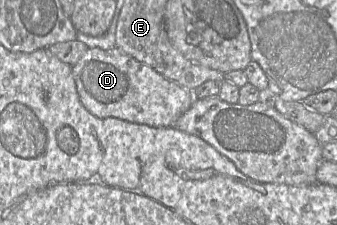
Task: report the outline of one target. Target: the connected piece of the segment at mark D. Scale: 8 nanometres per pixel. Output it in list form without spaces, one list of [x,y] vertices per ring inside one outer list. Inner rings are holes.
[[[117,47],[108,50],[89,48],[72,66],[72,74],[81,103],[91,114],[99,118],[118,118],[157,128],[173,127],[195,100],[192,91],[182,88],[176,82],[167,79],[152,67],[136,60]]]

